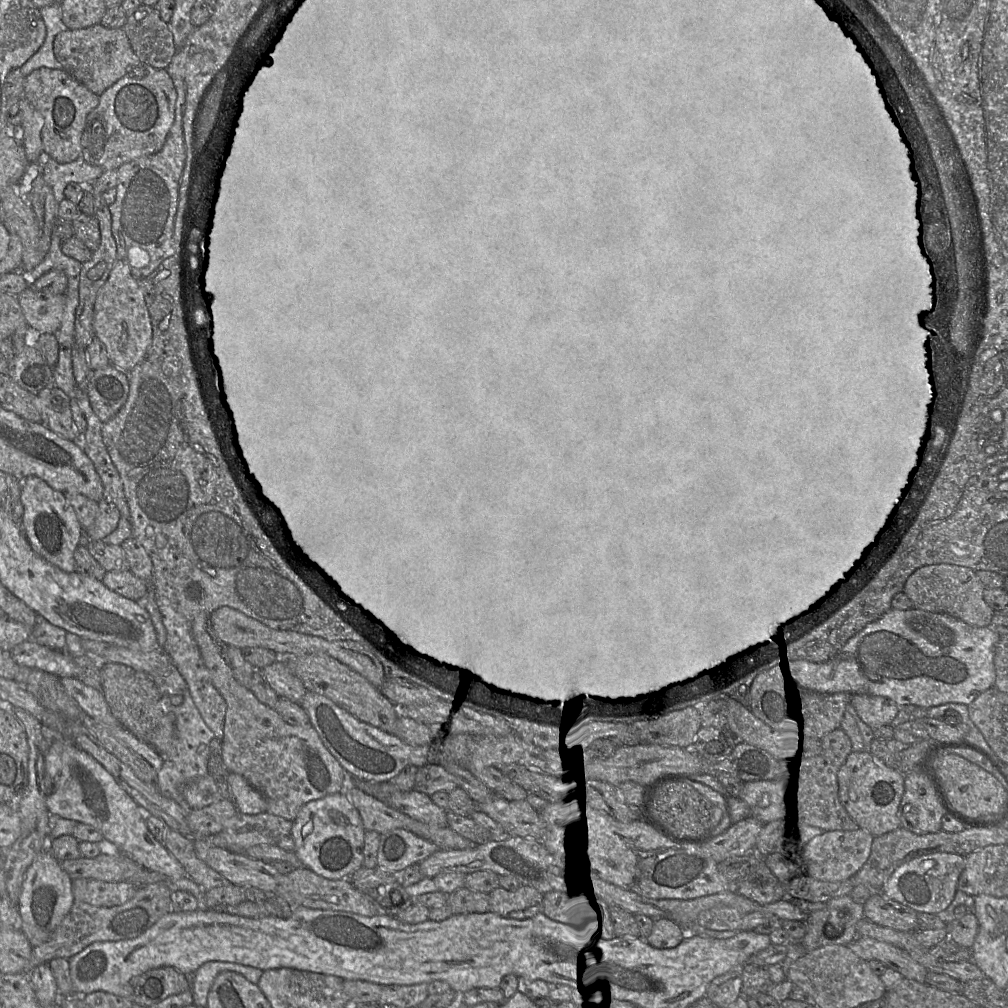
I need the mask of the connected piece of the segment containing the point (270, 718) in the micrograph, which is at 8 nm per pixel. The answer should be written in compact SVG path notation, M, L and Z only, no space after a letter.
M197 613L191 623L191 632L212 683L227 705L221 740L223 763L228 772L243 776L263 796L267 813L293 821L304 804L344 791L349 777L310 723L288 724L235 679L225 645L216 638L210 626L210 614Z

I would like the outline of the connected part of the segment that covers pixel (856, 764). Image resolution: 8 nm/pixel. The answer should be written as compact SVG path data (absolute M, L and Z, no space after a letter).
M852 751L838 771L839 799L859 828L877 837L901 826L899 806L904 775L873 757L870 751Z

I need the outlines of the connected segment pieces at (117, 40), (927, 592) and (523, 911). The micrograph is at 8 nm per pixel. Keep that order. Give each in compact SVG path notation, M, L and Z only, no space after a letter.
M101 24L58 33L54 38L53 51L63 70L98 96L124 77L129 68L143 64L122 28L107 28Z
M935 564L915 570L907 579L903 592L913 603L913 608L932 613L940 613L957 618L974 627L989 627L995 611L984 600L984 585L976 572L964 566L954 564Z
M520 886L514 892L498 887L489 893L489 903L491 912L522 920L542 913L543 894L530 886Z

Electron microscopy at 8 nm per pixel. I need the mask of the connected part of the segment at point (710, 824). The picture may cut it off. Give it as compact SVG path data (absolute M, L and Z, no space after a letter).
M673 778L662 782L652 790L647 807L658 824L678 837L695 837L711 832L720 821L729 817L726 795L692 779Z

